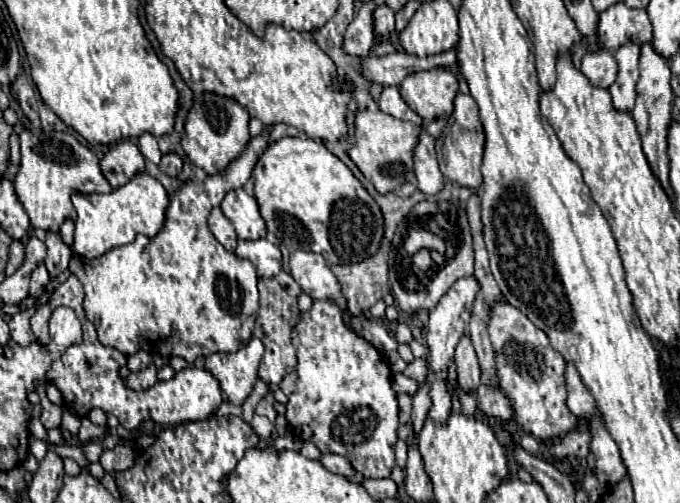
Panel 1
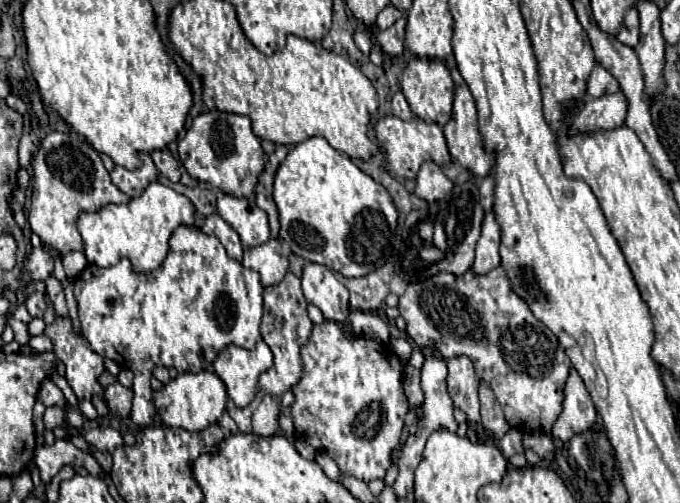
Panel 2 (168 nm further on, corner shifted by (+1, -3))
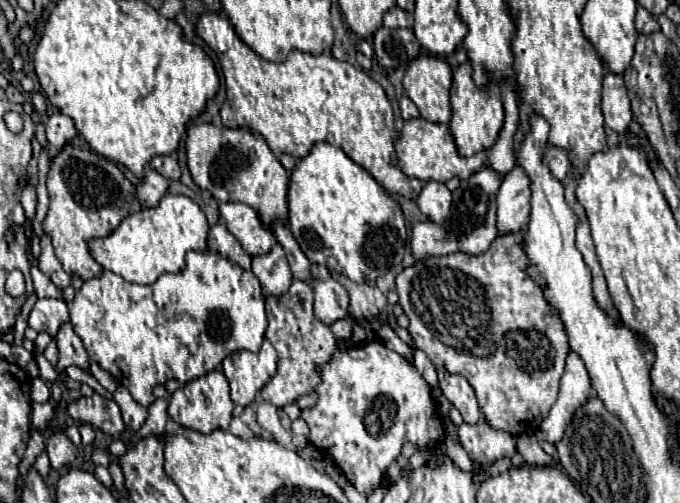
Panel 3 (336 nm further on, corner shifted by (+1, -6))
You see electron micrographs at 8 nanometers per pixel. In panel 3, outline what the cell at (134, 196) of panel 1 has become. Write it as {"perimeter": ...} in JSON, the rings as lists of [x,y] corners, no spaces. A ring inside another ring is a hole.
{"perimeter":[[[163,195],[157,207],[141,209],[139,213],[127,215],[119,227],[107,237],[89,239],[89,251],[93,259],[129,283],[149,285],[155,283],[163,273],[179,273],[185,267],[187,251],[207,249],[207,231],[205,215],[199,205],[183,195]]]}

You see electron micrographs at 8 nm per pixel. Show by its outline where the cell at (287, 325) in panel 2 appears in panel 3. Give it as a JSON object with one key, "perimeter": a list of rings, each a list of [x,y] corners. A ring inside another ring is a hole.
{"perimeter":[[[293,279],[287,293],[277,297],[273,295],[267,297],[265,305],[269,321],[265,337],[277,349],[279,363],[275,377],[261,389],[261,397],[275,407],[283,407],[287,403],[295,403],[297,397],[307,395],[315,389],[315,385],[319,383],[315,367],[331,359],[335,351],[335,337],[331,329],[313,315],[313,287],[307,281]]]}

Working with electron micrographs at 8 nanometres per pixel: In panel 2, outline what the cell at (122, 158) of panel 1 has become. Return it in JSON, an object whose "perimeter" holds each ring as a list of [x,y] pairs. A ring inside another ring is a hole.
{"perimeter":[[[147,152],[139,154],[139,160],[143,162],[143,166],[139,166],[137,170],[127,170],[121,166],[115,166],[115,170],[111,172],[111,180],[115,182],[115,186],[119,190],[123,190],[129,198],[137,198],[143,194],[143,190],[157,180],[157,168],[151,160],[151,156]]]}

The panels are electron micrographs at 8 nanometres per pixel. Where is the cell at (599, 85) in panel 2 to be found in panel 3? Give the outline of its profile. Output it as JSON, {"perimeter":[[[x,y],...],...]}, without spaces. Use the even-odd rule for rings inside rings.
{"perimeter":[[[607,73],[603,77],[603,91],[601,91],[601,107],[605,117],[605,127],[617,133],[625,133],[627,125],[633,119],[627,89],[623,75]]]}

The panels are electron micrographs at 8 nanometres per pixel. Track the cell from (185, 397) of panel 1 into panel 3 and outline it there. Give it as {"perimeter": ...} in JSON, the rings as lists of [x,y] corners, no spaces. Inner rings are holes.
{"perimeter":[[[211,371],[199,379],[185,383],[185,387],[177,389],[171,395],[169,417],[187,429],[195,429],[199,433],[211,433],[215,429],[227,429],[231,421],[233,401],[229,397],[229,383],[221,371]]]}

